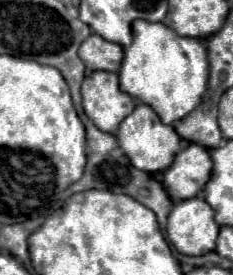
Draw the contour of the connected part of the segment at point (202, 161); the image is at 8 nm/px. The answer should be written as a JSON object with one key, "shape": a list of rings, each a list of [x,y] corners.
{"shape":[[[189,144],[177,154],[173,166],[163,172],[163,188],[173,200],[195,198],[209,180],[211,168],[209,152],[203,146]]]}

